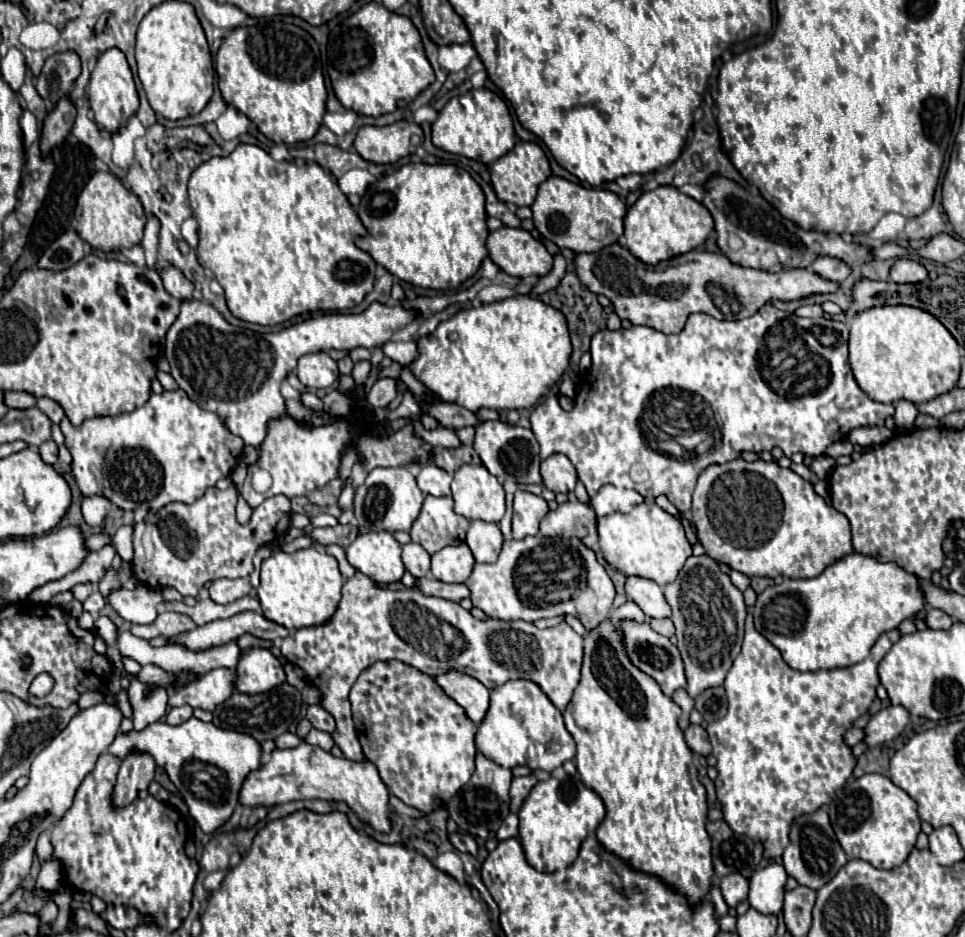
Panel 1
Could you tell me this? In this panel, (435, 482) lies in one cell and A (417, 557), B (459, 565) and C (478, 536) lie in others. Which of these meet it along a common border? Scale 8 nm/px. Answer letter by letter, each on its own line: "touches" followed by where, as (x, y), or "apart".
A: apart
B: apart
C: apart

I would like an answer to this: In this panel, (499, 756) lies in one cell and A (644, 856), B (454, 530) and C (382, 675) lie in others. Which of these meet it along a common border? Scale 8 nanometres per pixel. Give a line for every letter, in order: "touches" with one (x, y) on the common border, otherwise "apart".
A: touches (571, 735)
B: apart
C: touches (475, 740)

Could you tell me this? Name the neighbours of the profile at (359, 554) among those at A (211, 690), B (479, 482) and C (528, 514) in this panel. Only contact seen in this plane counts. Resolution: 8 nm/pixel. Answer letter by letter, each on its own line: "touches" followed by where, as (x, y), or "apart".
A: apart
B: apart
C: apart

